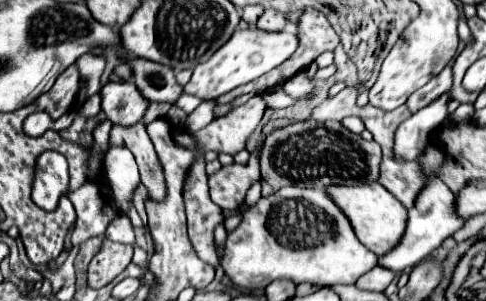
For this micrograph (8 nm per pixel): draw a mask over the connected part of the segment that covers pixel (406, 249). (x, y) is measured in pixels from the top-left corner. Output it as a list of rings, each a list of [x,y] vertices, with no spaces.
[[[436,147],[428,149],[428,153],[424,155],[422,165],[424,165],[424,169],[432,177],[428,179],[426,189],[418,195],[414,209],[410,209],[410,213],[408,213],[408,227],[406,227],[406,233],[404,233],[404,239],[400,241],[400,247],[394,247],[388,255],[384,255],[384,257],[378,259],[378,265],[388,267],[394,273],[406,271],[408,267],[414,267],[416,263],[424,261],[434,249],[438,249],[444,243],[444,239],[452,237],[468,221],[468,219],[462,219],[458,215],[458,211],[456,211],[456,197],[452,195],[452,191],[444,183],[440,183],[438,177],[434,177],[434,171],[440,165],[440,159],[442,159],[442,151],[436,149]]]

